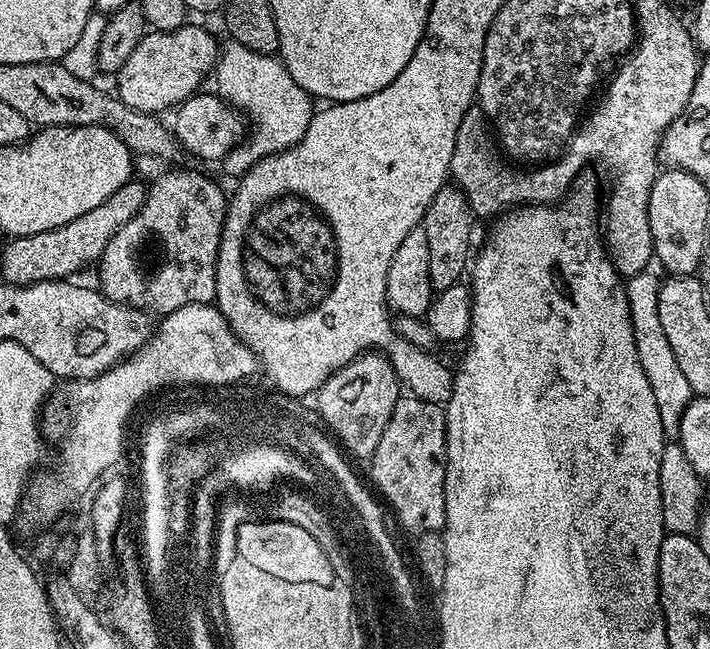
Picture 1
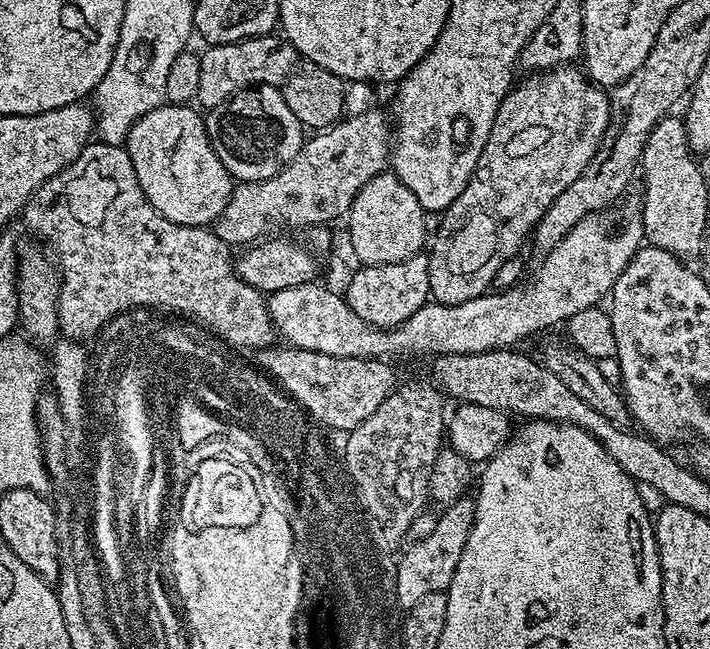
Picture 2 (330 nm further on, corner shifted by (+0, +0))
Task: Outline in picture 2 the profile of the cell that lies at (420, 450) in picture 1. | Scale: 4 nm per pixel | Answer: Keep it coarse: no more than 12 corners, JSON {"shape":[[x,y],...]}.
{"shape":[[455,500],[395,565],[405,610],[448,591],[476,501]]}

